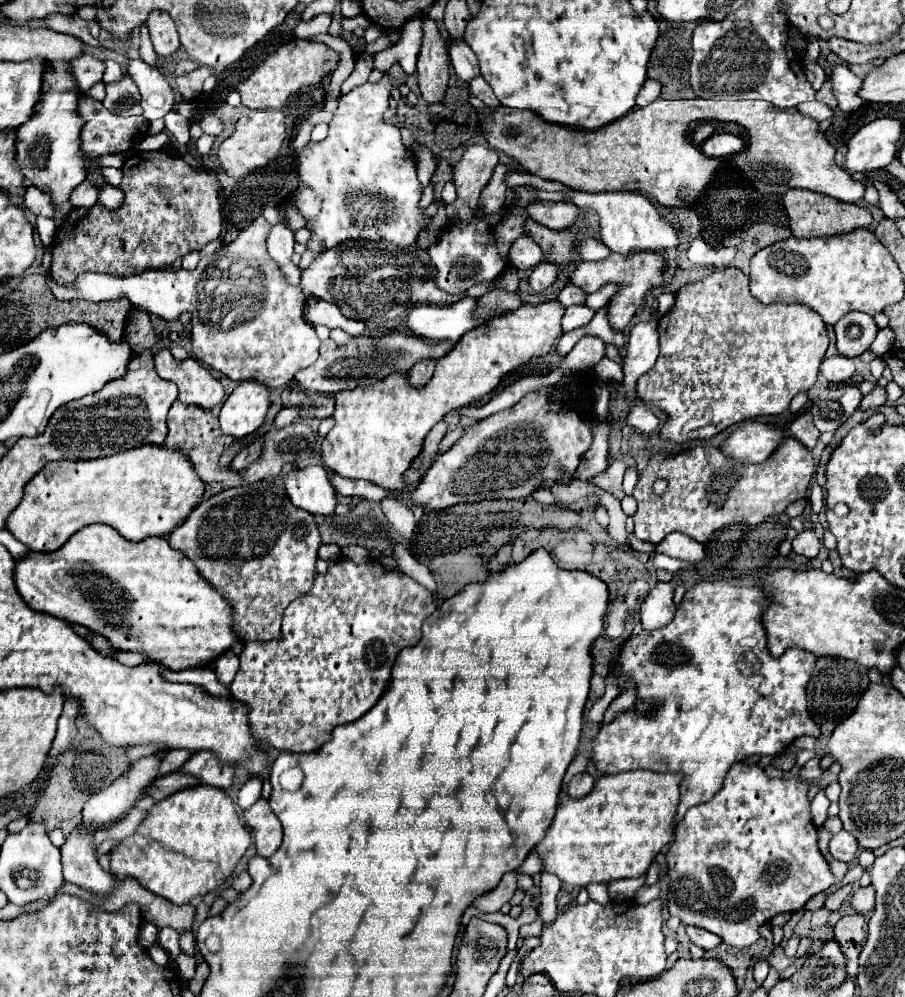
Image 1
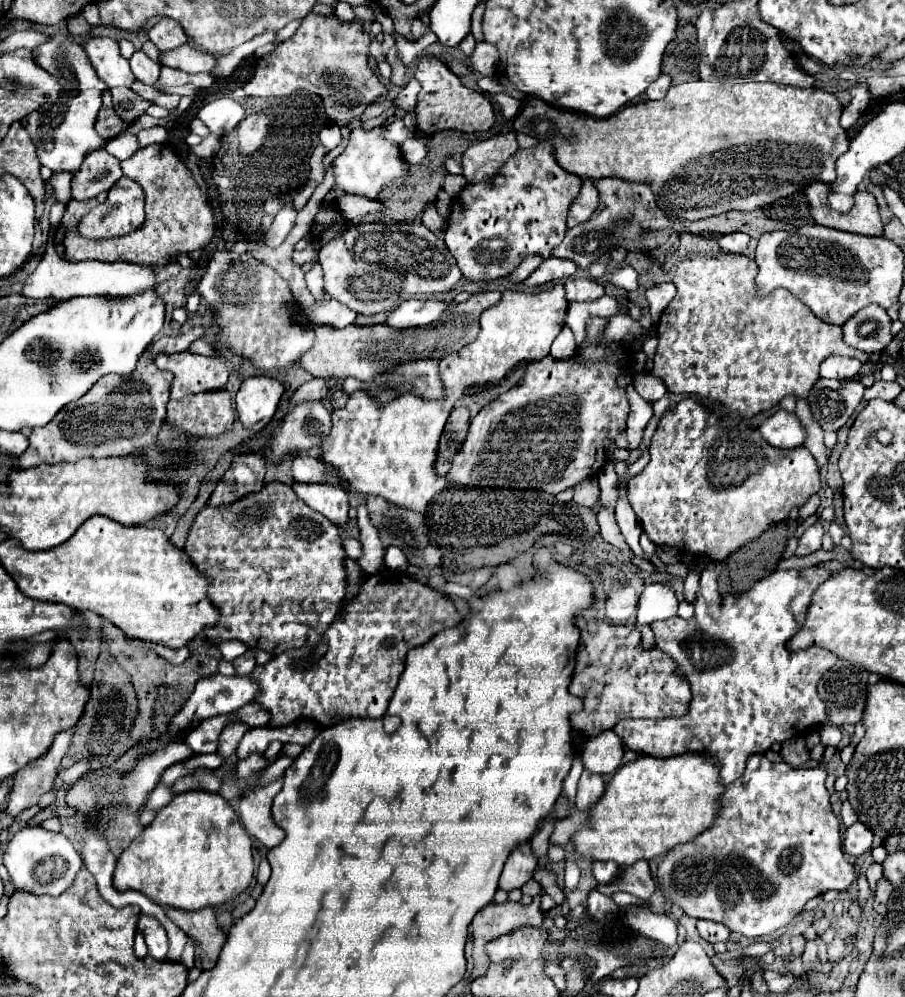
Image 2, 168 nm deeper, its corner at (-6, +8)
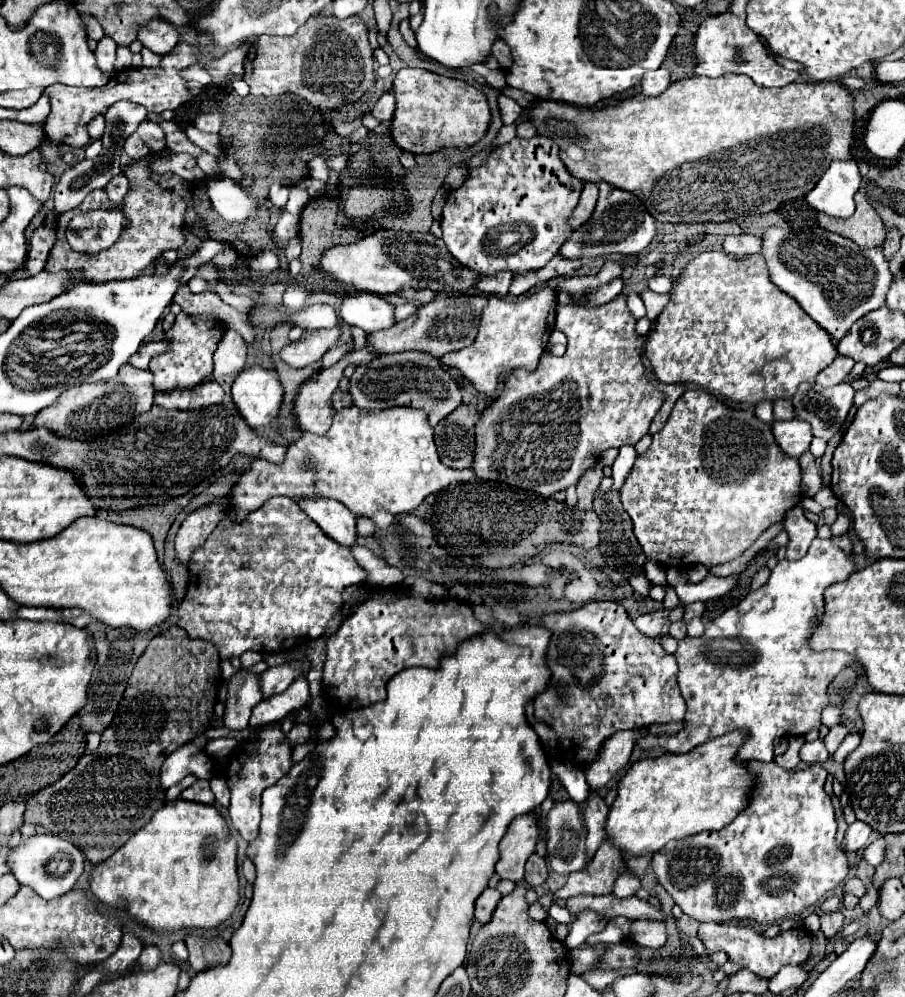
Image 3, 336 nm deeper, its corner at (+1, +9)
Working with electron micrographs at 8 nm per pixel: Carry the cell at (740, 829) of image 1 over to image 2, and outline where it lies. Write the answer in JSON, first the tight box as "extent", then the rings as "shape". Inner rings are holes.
{"extent":[657,753,855,939],"shape":[[[761,753],[751,755],[743,775],[725,787],[713,825],[693,841],[673,847],[659,863],[657,883],[663,897],[679,905],[693,919],[717,921],[733,933],[755,939],[789,925],[809,899],[829,889],[847,889],[855,881],[855,869],[845,861],[841,851],[839,821],[829,805],[825,777],[825,765],[805,769],[771,763]]]}

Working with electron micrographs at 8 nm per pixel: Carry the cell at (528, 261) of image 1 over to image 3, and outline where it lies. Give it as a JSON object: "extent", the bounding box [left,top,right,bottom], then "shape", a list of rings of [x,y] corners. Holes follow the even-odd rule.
{"extent":[476,270,514,296],"shape":[[[508,270],[506,272],[500,272],[500,274],[494,274],[494,276],[488,276],[488,278],[480,278],[476,282],[476,290],[480,294],[486,294],[486,296],[492,296],[492,294],[506,296],[512,278],[514,278],[514,274],[508,272]]]}

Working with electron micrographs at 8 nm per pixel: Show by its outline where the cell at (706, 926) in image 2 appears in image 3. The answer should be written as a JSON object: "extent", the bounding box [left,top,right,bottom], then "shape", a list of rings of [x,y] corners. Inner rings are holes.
{"extent":[698,922,812,980],"shape":[[[704,922],[698,928],[698,938],[704,942],[704,946],[712,950],[722,950],[728,954],[730,962],[740,964],[744,970],[754,972],[756,976],[770,980],[778,970],[786,964],[790,966],[800,966],[808,960],[810,956],[810,942],[812,934],[806,928],[790,928],[780,932],[774,938],[766,938],[764,934],[756,932],[750,926],[740,926],[740,924],[718,924],[718,922]]]}

